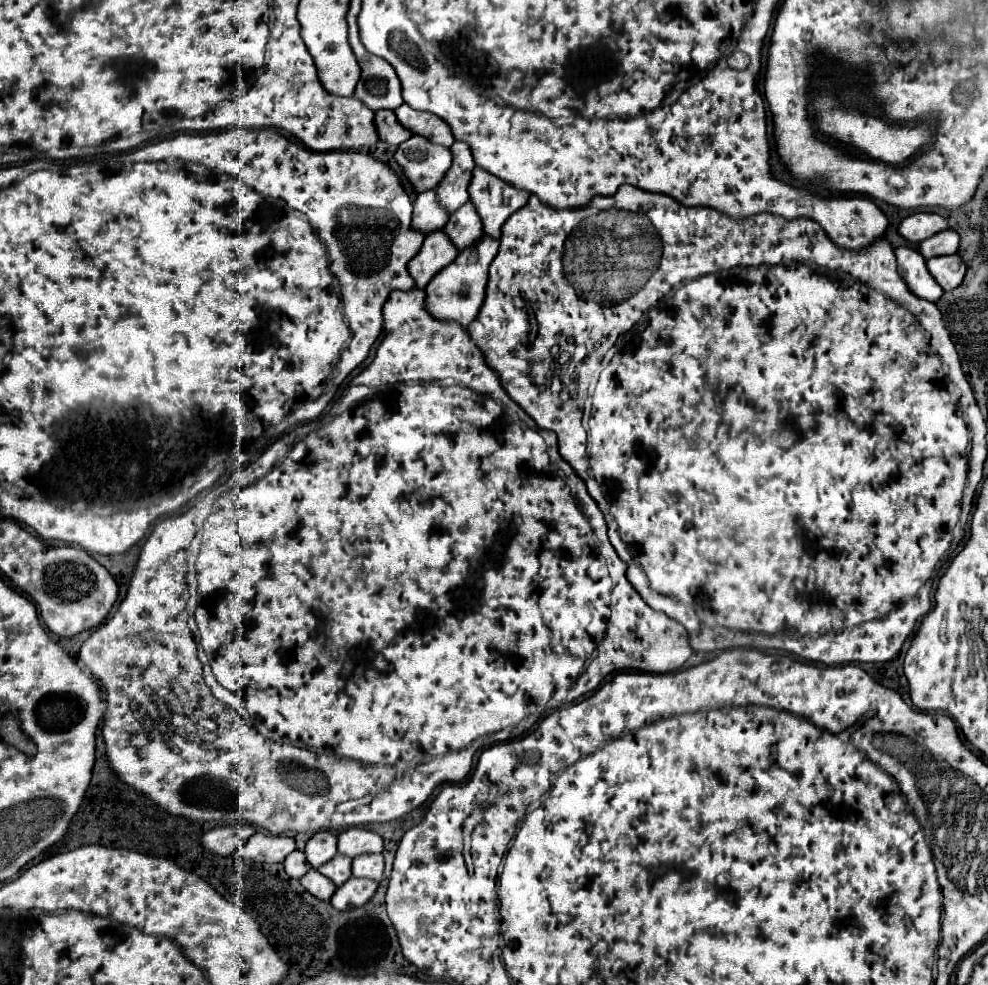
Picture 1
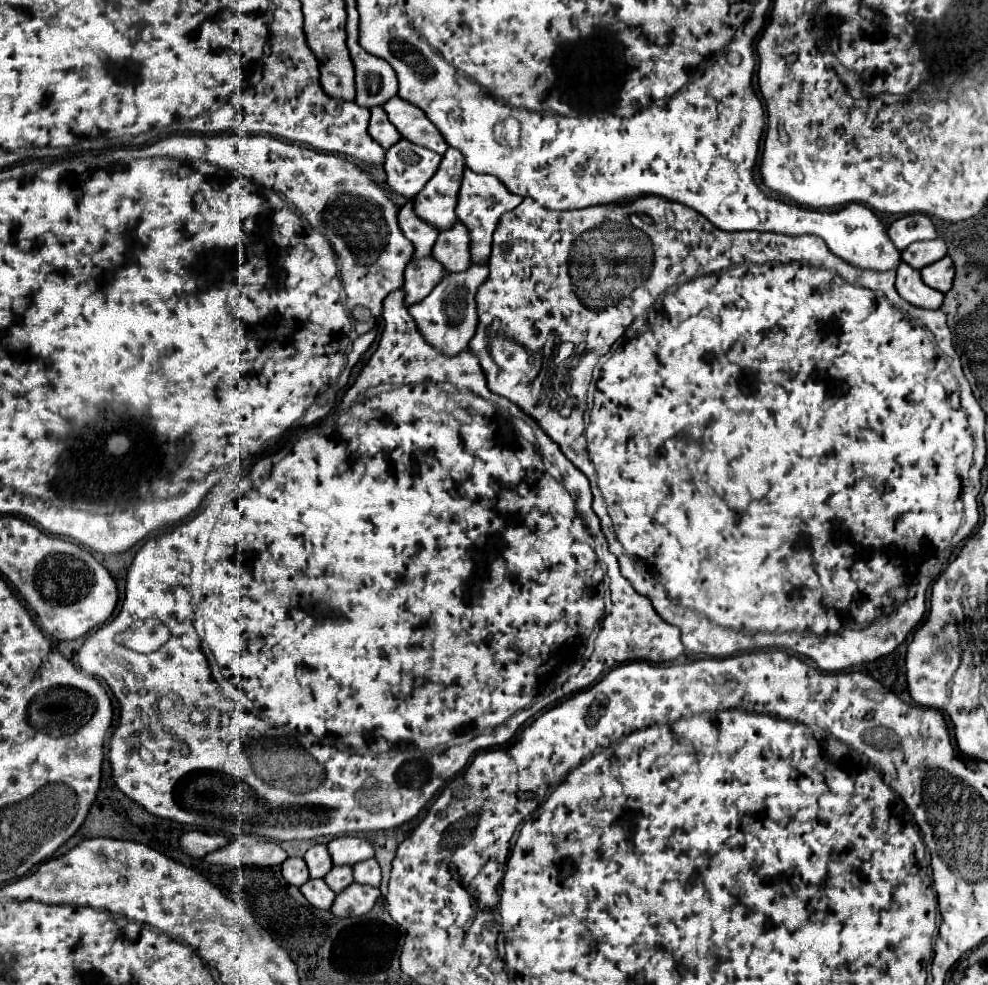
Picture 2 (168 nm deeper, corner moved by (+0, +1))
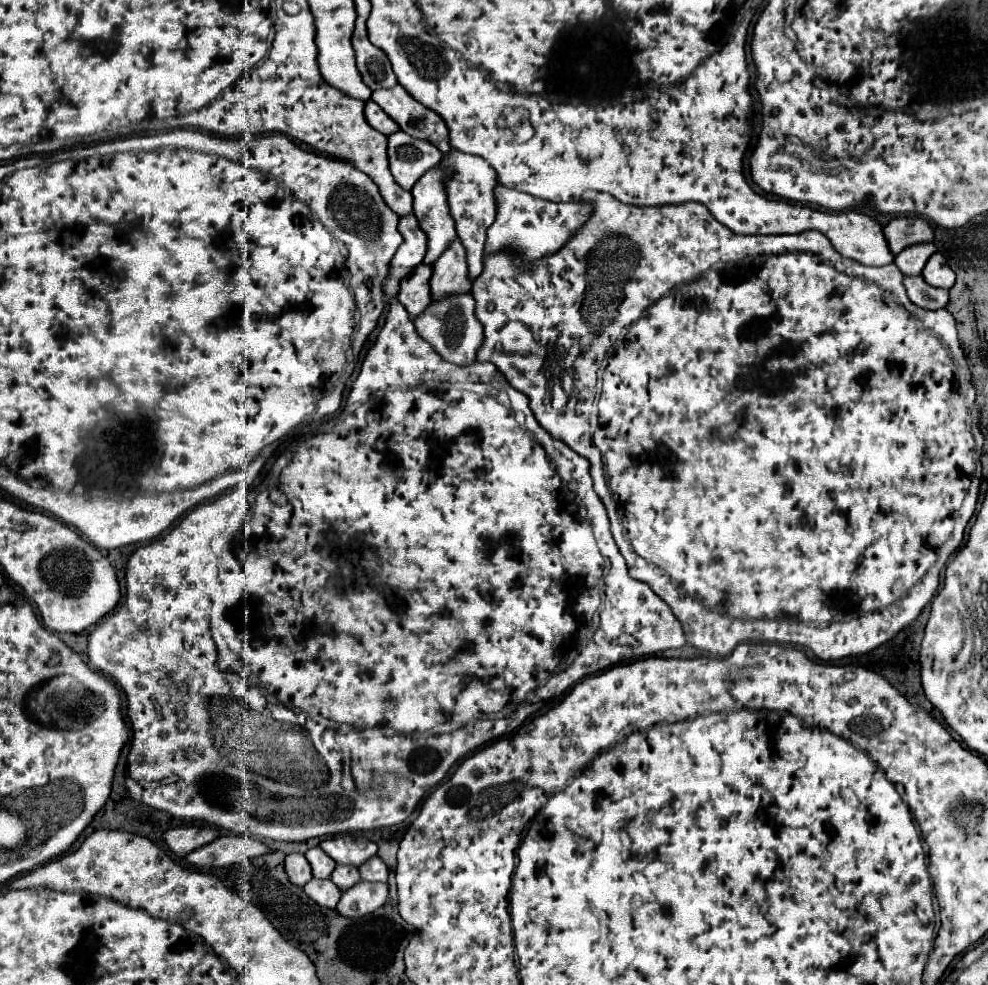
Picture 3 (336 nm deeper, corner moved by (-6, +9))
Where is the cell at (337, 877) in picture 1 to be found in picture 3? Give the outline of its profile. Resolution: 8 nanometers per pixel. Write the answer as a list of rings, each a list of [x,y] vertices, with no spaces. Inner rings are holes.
[[[337,865],[335,871],[331,873],[331,881],[341,889],[349,889],[353,887],[355,883],[359,883],[359,869],[357,867],[351,867],[351,865]]]

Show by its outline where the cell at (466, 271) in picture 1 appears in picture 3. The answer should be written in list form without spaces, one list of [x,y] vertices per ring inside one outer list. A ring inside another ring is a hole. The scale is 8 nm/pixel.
[[[471,293],[447,295],[447,299],[431,301],[431,305],[413,321],[419,335],[429,341],[443,359],[457,365],[469,365],[475,361],[475,353],[483,341],[483,325],[475,319],[475,299]]]

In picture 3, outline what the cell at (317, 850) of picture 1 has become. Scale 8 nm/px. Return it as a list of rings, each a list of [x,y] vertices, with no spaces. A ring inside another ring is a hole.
[[[311,847],[307,853],[305,853],[307,861],[311,863],[311,869],[313,869],[313,877],[317,879],[327,879],[333,869],[335,869],[335,861],[321,849],[321,847]]]

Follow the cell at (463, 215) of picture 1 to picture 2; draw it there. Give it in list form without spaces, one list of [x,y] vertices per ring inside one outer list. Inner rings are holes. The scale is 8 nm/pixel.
[[[455,223],[449,231],[439,233],[431,255],[443,265],[447,275],[469,269],[469,233],[465,231],[465,227],[461,227],[461,223]]]

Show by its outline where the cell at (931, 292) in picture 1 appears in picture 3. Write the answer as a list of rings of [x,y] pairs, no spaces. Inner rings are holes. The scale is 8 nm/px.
[[[917,275],[917,277],[905,277],[903,285],[907,289],[907,297],[915,305],[919,305],[923,309],[941,309],[949,301],[949,291],[947,289],[931,287],[929,283],[925,283],[925,279],[921,275]]]

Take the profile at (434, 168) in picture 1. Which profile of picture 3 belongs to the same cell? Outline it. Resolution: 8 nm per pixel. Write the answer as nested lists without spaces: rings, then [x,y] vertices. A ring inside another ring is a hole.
[[[397,131],[387,137],[387,155],[389,155],[389,167],[395,177],[395,181],[403,189],[411,189],[425,171],[439,165],[439,159],[443,153],[439,153],[433,143],[411,139],[407,133]]]

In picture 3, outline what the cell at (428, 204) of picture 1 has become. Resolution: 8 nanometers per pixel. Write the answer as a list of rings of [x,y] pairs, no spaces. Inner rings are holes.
[[[413,213],[399,219],[399,231],[405,243],[399,247],[399,251],[391,261],[391,275],[385,281],[387,297],[397,295],[399,281],[405,275],[409,275],[423,261],[427,253],[427,235],[423,235],[423,229],[419,227],[419,221],[415,221]]]

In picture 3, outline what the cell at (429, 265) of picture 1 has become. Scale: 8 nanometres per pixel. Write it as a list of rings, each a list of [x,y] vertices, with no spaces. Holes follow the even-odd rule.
[[[421,263],[399,285],[397,299],[403,303],[403,307],[409,311],[411,317],[419,315],[431,303],[431,287],[427,287],[427,283],[431,279],[431,271],[433,271],[431,265]]]

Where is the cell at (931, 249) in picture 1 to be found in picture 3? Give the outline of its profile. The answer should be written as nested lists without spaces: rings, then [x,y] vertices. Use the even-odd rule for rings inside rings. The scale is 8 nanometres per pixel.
[[[921,243],[915,247],[907,247],[895,257],[895,265],[901,269],[903,275],[921,275],[923,265],[933,253],[937,253],[935,243]]]

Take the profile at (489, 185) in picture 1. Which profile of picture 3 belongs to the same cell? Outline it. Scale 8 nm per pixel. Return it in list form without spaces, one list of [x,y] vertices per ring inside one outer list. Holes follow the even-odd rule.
[[[457,149],[443,155],[441,165],[449,169],[447,179],[447,193],[449,193],[449,209],[457,223],[457,235],[463,241],[467,249],[467,263],[469,263],[469,275],[471,279],[479,277],[483,271],[483,255],[485,255],[485,239],[487,229],[495,221],[497,209],[495,209],[495,187],[499,185],[499,179],[495,175],[495,169],[489,167],[483,159],[475,155],[465,155]]]

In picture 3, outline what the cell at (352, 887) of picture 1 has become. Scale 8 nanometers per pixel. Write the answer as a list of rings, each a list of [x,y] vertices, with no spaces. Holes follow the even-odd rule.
[[[359,881],[355,887],[343,891],[337,911],[345,917],[363,917],[379,909],[387,901],[387,883]]]

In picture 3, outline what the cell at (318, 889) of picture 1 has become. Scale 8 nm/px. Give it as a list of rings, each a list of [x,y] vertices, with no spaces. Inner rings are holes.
[[[311,879],[305,887],[307,897],[311,897],[315,903],[327,907],[327,909],[335,909],[335,905],[339,903],[341,897],[341,889],[331,881],[331,879]]]

